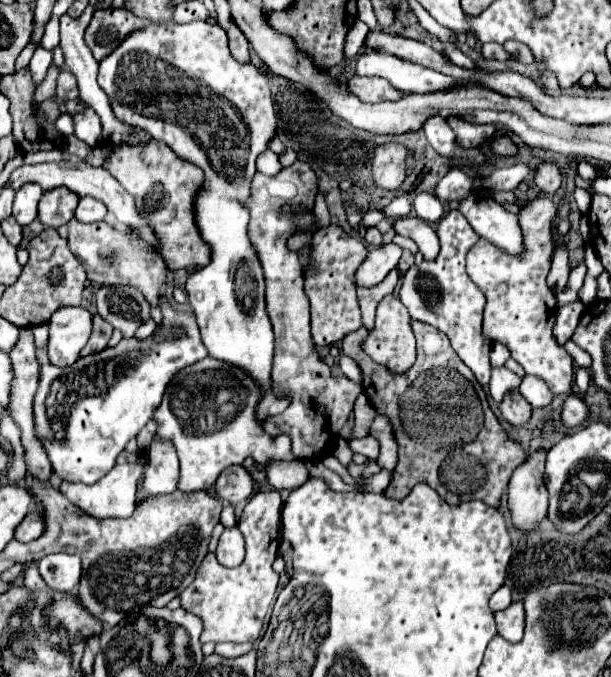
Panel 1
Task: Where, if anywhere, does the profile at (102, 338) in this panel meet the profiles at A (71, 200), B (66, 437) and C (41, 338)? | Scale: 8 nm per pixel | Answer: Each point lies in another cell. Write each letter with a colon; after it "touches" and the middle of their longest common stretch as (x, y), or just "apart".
A: apart
B: touches (93, 353)
C: apart

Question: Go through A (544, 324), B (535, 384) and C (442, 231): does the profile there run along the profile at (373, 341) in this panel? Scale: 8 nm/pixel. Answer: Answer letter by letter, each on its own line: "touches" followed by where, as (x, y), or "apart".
A: apart
B: apart
C: touches (406, 308)

